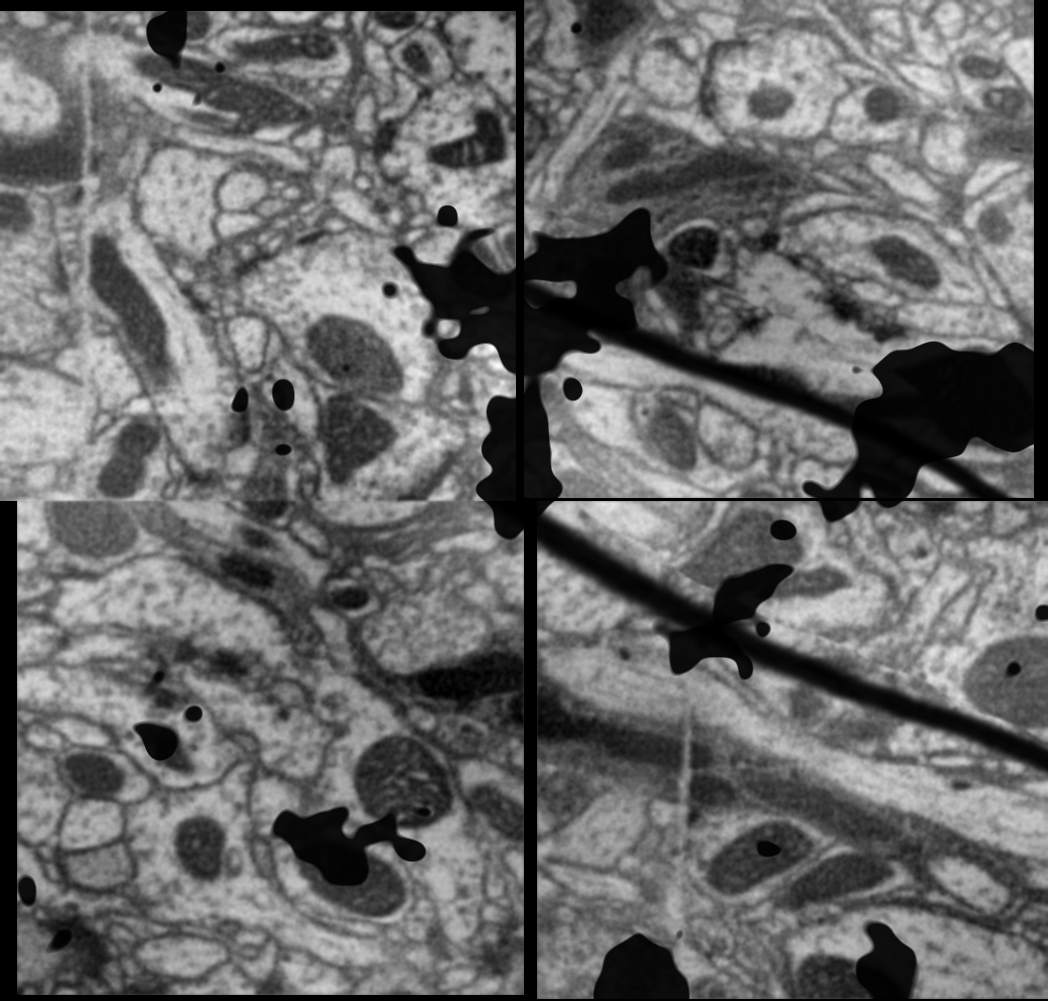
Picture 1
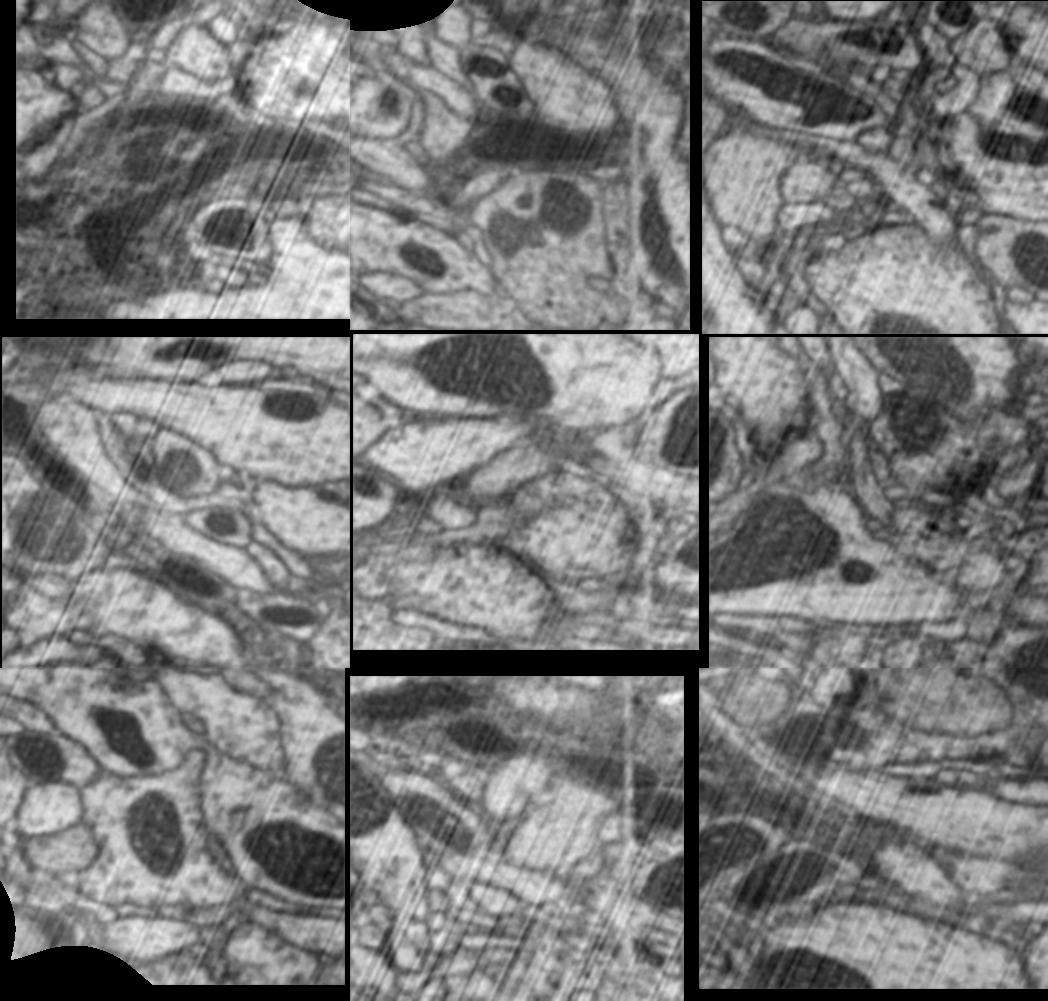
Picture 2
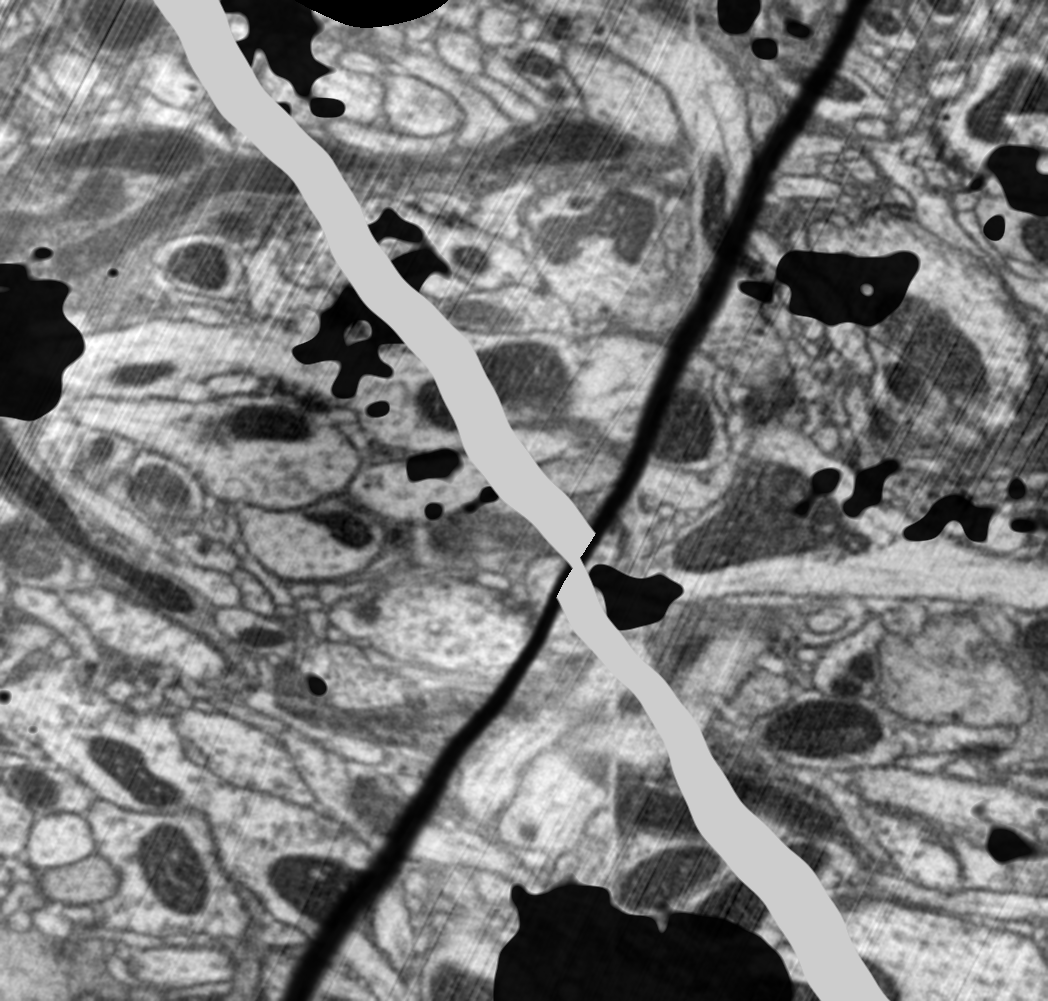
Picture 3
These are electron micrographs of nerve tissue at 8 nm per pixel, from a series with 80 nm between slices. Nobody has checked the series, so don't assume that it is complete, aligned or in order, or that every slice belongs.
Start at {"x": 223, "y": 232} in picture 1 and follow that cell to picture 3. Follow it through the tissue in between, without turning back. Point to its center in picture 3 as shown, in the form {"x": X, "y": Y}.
{"x": 785, "y": 187}

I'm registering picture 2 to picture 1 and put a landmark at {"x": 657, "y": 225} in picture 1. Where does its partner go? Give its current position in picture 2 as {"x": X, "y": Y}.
{"x": 193, "y": 202}

